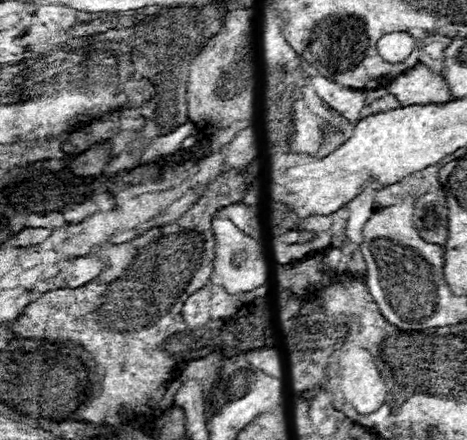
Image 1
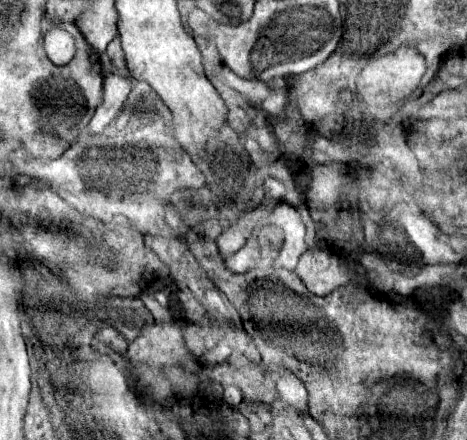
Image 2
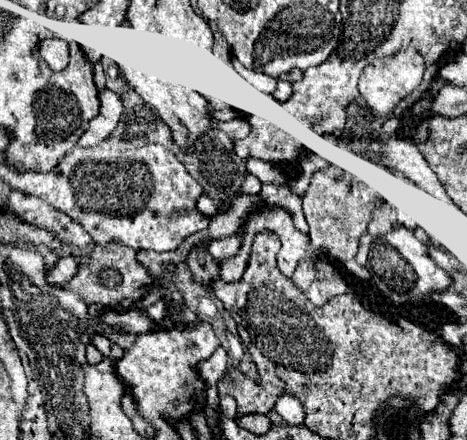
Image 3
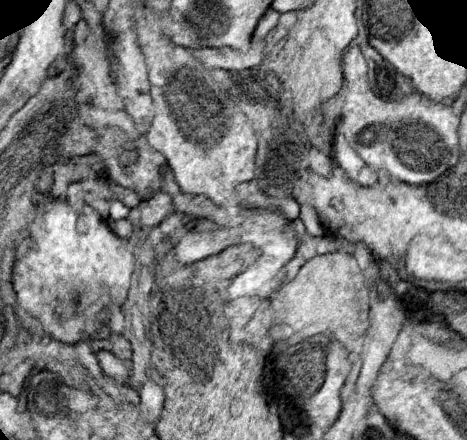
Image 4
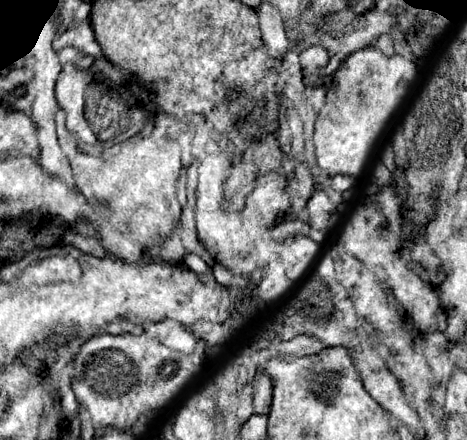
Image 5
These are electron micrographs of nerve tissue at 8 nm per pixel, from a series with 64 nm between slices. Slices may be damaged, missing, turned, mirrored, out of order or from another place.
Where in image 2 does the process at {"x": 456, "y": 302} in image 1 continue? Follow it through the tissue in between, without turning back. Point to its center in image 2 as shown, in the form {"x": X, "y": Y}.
{"x": 286, "y": 37}

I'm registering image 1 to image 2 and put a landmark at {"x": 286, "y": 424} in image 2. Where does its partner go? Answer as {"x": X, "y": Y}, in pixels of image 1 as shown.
{"x": 39, "y": 265}

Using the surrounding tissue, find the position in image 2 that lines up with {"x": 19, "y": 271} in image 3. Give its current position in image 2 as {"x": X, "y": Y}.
{"x": 30, "y": 250}

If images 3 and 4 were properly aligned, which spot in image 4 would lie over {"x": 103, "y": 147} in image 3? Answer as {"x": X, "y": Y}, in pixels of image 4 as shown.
{"x": 217, "y": 73}

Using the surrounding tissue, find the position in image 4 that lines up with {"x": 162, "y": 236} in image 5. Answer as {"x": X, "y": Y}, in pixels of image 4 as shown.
{"x": 330, "y": 258}

